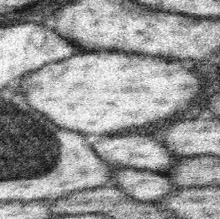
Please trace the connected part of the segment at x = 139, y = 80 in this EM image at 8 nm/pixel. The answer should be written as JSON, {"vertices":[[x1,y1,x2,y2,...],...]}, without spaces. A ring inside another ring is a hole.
{"vertices":[[81,52,65,61,55,61,35,69,16,82,27,102,35,112,41,113,60,129,81,132,85,135,114,135,133,132,139,127,171,119,177,113,184,113,193,103,201,102,203,81,195,69,185,67,179,61,145,57,145,55,125,52]]}

